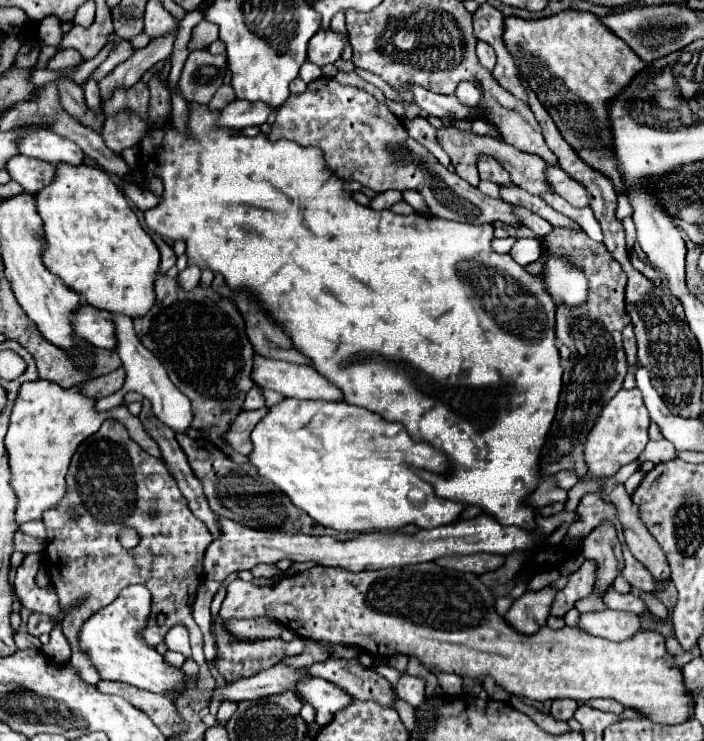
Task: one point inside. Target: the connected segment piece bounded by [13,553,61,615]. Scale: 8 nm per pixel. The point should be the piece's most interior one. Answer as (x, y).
(30, 596)

